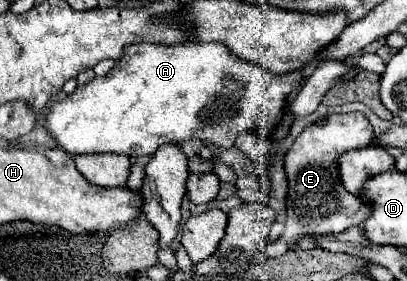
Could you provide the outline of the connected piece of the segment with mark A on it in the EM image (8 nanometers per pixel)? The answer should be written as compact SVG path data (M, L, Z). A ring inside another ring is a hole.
M180 42L180 44L130 44L124 48L122 58L106 74L98 76L86 86L78 86L74 94L60 102L54 102L46 114L44 126L56 138L62 150L68 154L88 152L118 152L130 158L150 156L162 144L182 144L192 138L214 144L218 148L232 148L238 134L246 134L264 124L278 124L284 116L286 98L298 92L302 86L302 72L288 72L274 76L250 64L238 60L224 44L218 42Z

